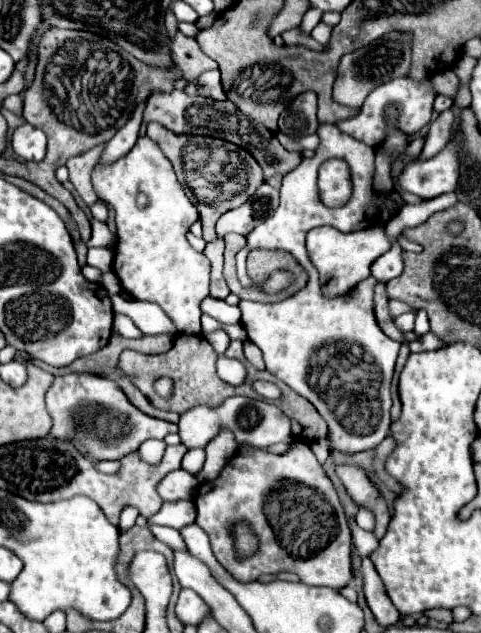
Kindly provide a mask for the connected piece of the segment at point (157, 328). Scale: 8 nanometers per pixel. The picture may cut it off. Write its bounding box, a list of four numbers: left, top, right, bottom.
[112,294,178,336]

